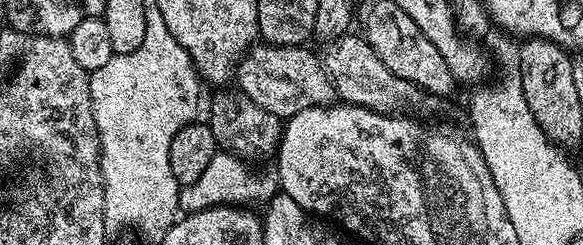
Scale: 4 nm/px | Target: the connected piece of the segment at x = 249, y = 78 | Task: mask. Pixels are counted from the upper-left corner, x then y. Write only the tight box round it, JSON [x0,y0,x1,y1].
[237,42,337,120]

